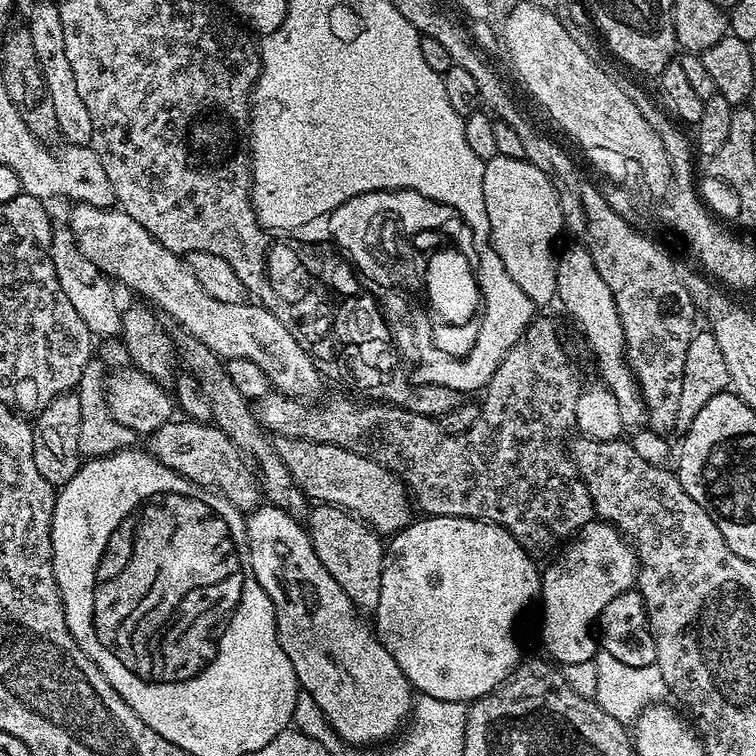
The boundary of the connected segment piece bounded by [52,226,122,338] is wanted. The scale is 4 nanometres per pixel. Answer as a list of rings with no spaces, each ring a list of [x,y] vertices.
[[[56,226],[52,229],[52,261],[54,272],[58,274],[58,286],[62,286],[66,298],[78,310],[78,318],[86,322],[86,326],[92,331],[96,338],[116,338],[121,335],[120,313],[122,304],[116,301],[116,292],[113,281],[100,271],[82,250],[78,250],[76,239],[71,228],[67,226]]]

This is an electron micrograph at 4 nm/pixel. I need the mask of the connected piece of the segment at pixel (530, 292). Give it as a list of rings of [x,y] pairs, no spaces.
[[[495,156],[484,161],[482,174],[482,198],[486,198],[486,218],[490,218],[490,238],[498,258],[502,258],[502,266],[506,266],[506,274],[514,278],[514,283],[522,289],[522,294],[530,298],[533,306],[548,304],[557,299],[556,294],[556,262],[558,259],[558,243],[560,232],[565,231],[562,206],[558,206],[556,187],[528,160]]]

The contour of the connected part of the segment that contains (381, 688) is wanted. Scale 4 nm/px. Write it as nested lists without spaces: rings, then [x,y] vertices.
[[[264,502],[261,503],[259,508],[255,508],[253,512],[247,513],[246,534],[248,535],[248,549],[250,550],[250,566],[262,586],[262,590],[266,590],[266,594],[276,611],[276,637],[282,646],[282,650],[286,650],[286,658],[290,658],[290,666],[294,666],[297,685],[303,691],[308,692],[311,698],[314,698],[318,704],[318,709],[322,710],[322,714],[325,716],[328,724],[344,743],[355,746],[380,746],[389,738],[395,737],[405,727],[406,721],[412,715],[412,705],[414,703],[412,683],[408,681],[406,674],[402,674],[398,662],[394,662],[394,658],[390,658],[390,650],[386,650],[386,646],[382,646],[382,642],[376,637],[373,629],[370,627],[369,621],[367,624],[364,621],[367,619],[363,615],[358,614],[358,610],[352,604],[352,600],[346,594],[346,590],[342,590],[342,586],[338,586],[338,582],[334,582],[334,577],[330,574],[330,570],[326,570],[326,566],[322,566],[322,562],[318,562],[318,554],[314,554],[314,546],[308,536],[307,527],[286,510]]]

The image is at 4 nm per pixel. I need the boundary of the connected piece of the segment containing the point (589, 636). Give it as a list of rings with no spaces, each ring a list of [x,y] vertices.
[[[594,518],[586,526],[563,545],[560,557],[547,569],[543,569],[540,577],[540,591],[538,604],[544,607],[544,625],[540,628],[540,640],[557,665],[563,666],[574,662],[595,660],[598,651],[598,636],[594,629],[597,627],[602,610],[618,594],[636,583],[638,565],[636,563],[636,550],[631,543],[616,529],[616,525],[608,521]]]

